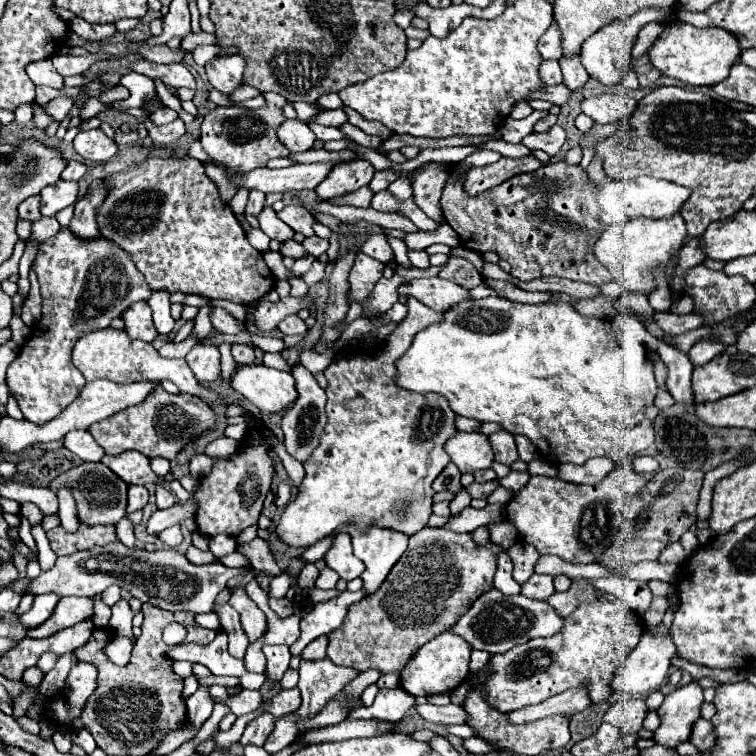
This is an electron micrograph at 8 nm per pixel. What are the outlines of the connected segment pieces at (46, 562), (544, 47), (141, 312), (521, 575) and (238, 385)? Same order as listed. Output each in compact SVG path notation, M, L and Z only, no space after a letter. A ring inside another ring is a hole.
M34 526L34 528L32 528L32 534L34 534L36 544L38 544L38 562L40 562L40 568L42 568L42 570L50 570L50 568L54 566L54 562L56 562L58 556L56 556L54 550L50 548L48 538L46 538L46 532L42 530L42 526Z
M552 24L548 28L548 32L538 40L538 52L544 60L558 60L562 56L562 48L560 48L560 30L556 24Z
M148 302L132 304L126 312L122 312L120 318L124 320L126 334L134 340L152 342L158 336L154 330L154 324L152 324L152 310L150 310Z
M514 544L508 548L508 556L510 556L510 562L514 566L512 568L514 580L518 584L524 584L534 574L534 566L536 566L540 554L530 544Z
M264 364L240 366L232 376L232 386L262 412L286 410L298 398L292 374Z

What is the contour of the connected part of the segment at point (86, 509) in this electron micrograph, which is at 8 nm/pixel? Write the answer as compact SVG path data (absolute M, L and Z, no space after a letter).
M82 464L78 468L72 468L68 474L58 476L52 484L50 490L58 492L60 486L70 486L76 498L78 506L78 518L84 520L86 524L116 524L122 516L126 516L126 490L128 484L118 480L110 468L104 464Z

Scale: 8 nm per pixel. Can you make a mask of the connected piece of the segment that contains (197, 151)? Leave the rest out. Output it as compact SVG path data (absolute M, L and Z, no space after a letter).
M195 140L191 144L191 146L188 150L189 156L198 159L201 162L212 162L218 166L221 166L220 163L213 161L213 159L211 159L207 154L203 154L203 153L204 153L204 151L203 151L203 148L202 148L199 140Z

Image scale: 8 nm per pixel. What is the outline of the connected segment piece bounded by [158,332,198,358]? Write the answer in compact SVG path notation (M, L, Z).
M190 332L190 334L188 334L188 338L186 338L186 340L182 340L180 344L166 342L158 352L160 352L162 356L166 356L166 358L184 358L184 356L192 350L192 346L194 346L196 342L198 342L196 332Z

